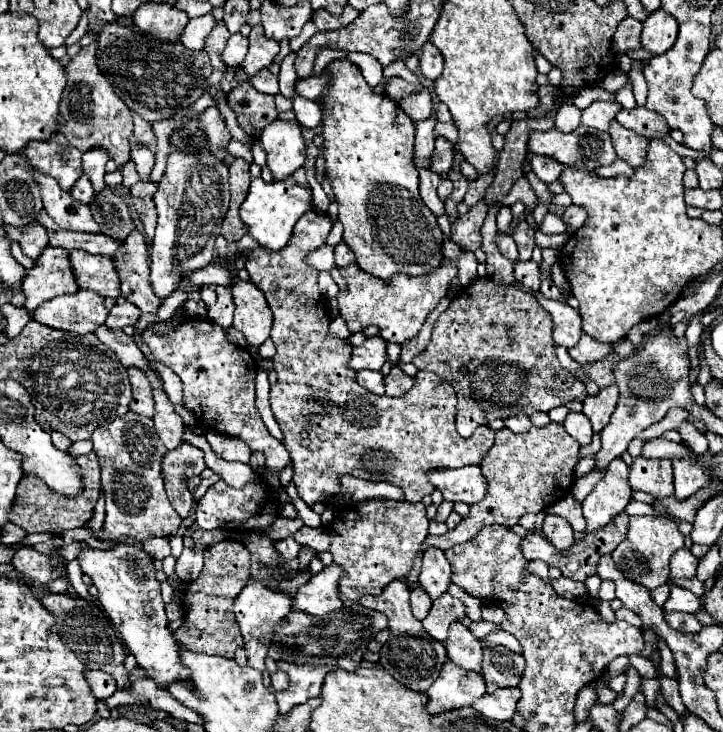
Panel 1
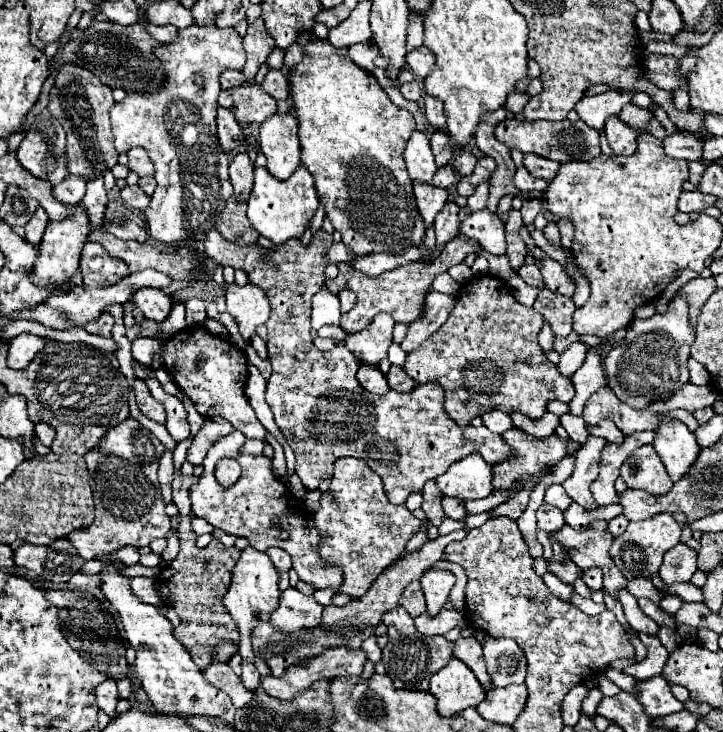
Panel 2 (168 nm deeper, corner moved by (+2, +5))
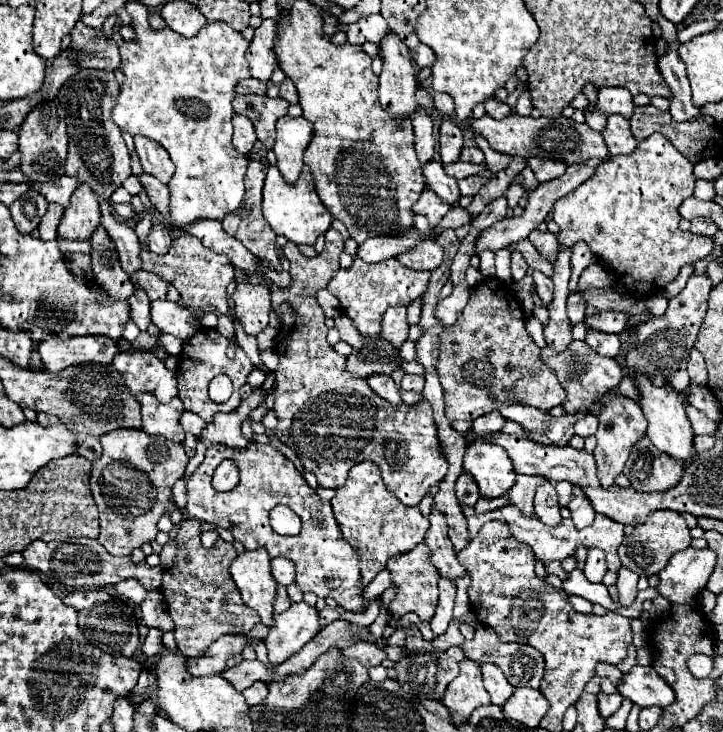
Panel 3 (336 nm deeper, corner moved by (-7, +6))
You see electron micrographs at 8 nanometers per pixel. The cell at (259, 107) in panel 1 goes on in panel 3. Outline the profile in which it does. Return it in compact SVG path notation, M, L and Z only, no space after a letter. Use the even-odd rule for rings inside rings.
M235 95L235 99L233 99L233 109L253 121L257 139L259 139L267 149L271 149L273 143L275 143L275 123L277 123L279 117L287 115L287 107L289 107L289 103L287 103L285 99L281 99L281 97L271 99L271 97L267 97L267 95Z

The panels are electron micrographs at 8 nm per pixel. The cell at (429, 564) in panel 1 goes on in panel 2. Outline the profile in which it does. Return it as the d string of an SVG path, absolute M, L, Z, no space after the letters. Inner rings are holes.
M426 570L424 576L420 578L420 582L422 582L426 602L428 602L428 616L434 618L448 602L448 594L450 594L456 578L454 578L454 574L444 572L444 570Z

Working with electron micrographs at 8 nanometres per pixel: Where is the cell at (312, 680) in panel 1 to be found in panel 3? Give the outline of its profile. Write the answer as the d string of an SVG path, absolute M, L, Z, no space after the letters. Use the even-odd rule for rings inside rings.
M355 643L355 647L347 647L347 651L343 651L345 657L351 657L351 659L357 659L359 663L363 663L365 667L373 667L373 665L379 665L387 655L385 651L375 645L375 643Z

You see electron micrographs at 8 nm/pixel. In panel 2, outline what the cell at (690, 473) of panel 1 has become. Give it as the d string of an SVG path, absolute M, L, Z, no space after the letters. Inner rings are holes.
M658 412L662 424L654 430L652 446L662 458L662 464L666 466L666 472L670 474L672 482L680 480L688 468L698 458L700 446L694 438L694 434L678 420L670 420L666 412Z

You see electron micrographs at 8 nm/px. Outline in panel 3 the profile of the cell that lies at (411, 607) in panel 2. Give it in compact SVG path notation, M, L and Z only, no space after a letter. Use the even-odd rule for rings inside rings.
M419 543L415 547L415 551L409 551L409 553L403 553L399 557L395 557L395 559L389 559L387 569L391 571L393 583L399 587L397 597L389 605L389 611L393 613L393 617L397 619L397 617L403 617L409 611L415 611L423 621L429 621L435 613L435 607L437 607L439 573L435 571L431 561L427 559L427 547L423 547L423 543Z

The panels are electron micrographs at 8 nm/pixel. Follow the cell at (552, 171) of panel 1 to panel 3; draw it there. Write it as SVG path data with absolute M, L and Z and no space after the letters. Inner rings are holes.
M527 159L533 173L535 173L535 179L539 183L545 183L545 181L551 181L551 179L557 179L565 173L567 165L565 163L559 163L559 161L547 161L547 159Z

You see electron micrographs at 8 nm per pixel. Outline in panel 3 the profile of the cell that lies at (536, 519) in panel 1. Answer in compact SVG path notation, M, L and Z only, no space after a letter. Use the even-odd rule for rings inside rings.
M559 481L555 486L557 492L557 499L561 507L567 507L571 501L571 483L568 481Z

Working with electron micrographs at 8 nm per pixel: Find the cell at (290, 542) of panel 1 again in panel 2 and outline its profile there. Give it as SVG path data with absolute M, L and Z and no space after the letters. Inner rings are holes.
M268 548L266 554L270 556L270 560L278 572L288 572L292 568L292 560L282 548Z

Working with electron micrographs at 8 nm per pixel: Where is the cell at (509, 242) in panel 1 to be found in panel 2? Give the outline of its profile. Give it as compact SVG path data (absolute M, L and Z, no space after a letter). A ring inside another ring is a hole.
M488 210L474 212L460 222L458 232L476 238L482 244L482 248L494 256L502 256L506 252L504 222L498 218L498 214L492 214Z

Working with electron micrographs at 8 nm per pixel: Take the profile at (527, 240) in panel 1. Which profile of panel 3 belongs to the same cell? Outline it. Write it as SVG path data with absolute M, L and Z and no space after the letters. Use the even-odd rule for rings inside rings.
M515 251L515 255L511 255L511 273L513 273L515 281L523 279L527 273L527 263L519 251Z

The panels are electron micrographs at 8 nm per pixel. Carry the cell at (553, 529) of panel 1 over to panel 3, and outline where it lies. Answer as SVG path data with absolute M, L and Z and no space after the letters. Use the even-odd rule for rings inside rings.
M545 483L537 489L535 495L535 513L545 525L559 525L563 521L561 517L561 507L557 503L557 493L555 487Z

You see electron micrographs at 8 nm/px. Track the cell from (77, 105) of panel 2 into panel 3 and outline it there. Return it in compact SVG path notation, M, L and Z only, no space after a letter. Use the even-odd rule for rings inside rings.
M79 71L59 91L57 99L67 113L69 155L65 173L87 183L97 195L109 199L109 195L131 175L129 151L121 137L121 129L111 119L119 85L113 73L107 71Z

